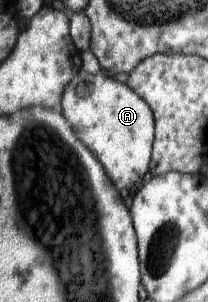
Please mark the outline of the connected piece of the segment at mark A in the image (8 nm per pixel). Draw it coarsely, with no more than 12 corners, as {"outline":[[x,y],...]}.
{"outline":[[83,70],[63,116],[127,192],[149,171],[155,119],[138,93]]}

